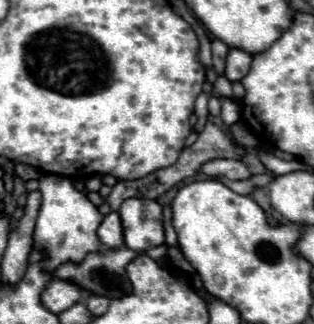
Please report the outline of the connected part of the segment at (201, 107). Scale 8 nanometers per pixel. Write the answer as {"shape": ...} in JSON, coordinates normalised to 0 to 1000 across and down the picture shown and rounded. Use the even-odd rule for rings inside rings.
{"shape":[[[640,284],[621,312],[618,349],[631,367],[627,383],[615,395],[621,404],[637,407],[662,370],[662,312],[666,293],[650,284]]]}

